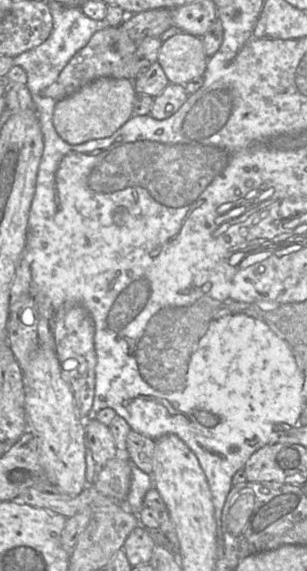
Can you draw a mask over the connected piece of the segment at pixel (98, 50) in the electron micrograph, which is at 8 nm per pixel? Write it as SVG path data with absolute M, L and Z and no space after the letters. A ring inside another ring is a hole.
M104 23L93 34L88 44L70 59L60 72L57 80L46 89L41 90L40 95L58 101L99 78L131 79L131 62L136 48L136 44L126 34L123 34L118 26L112 27Z

